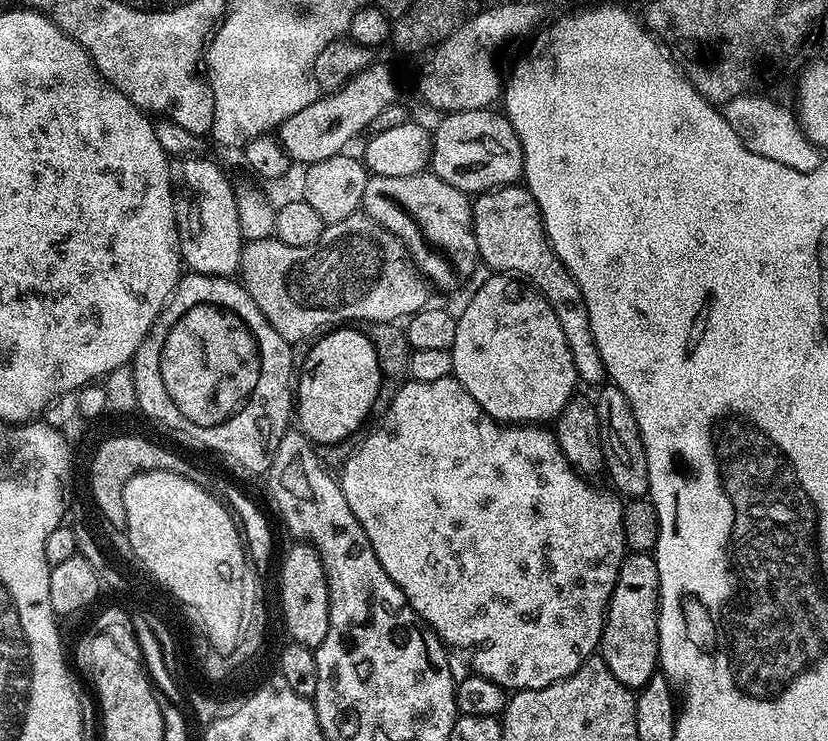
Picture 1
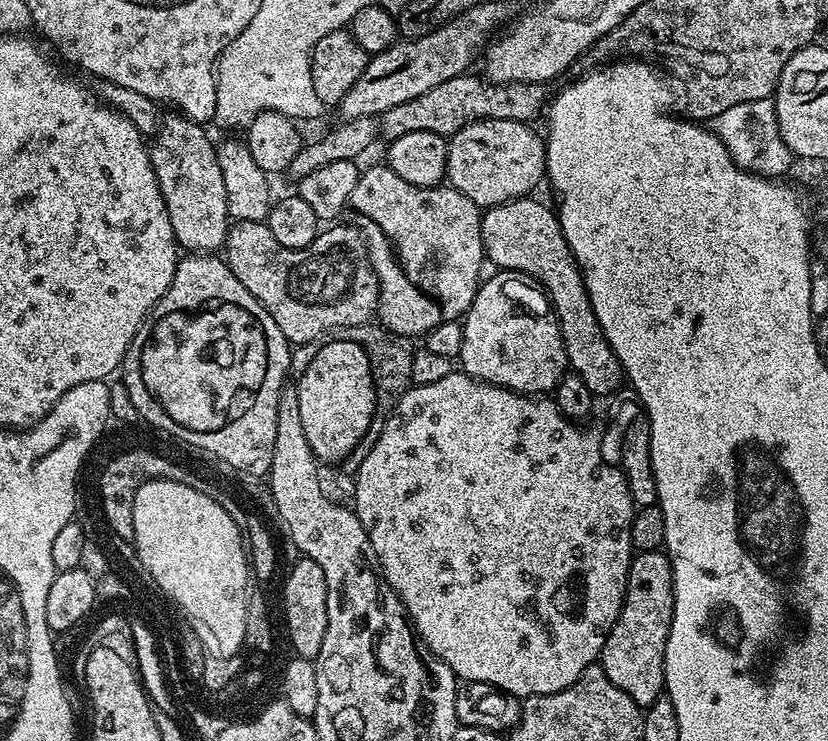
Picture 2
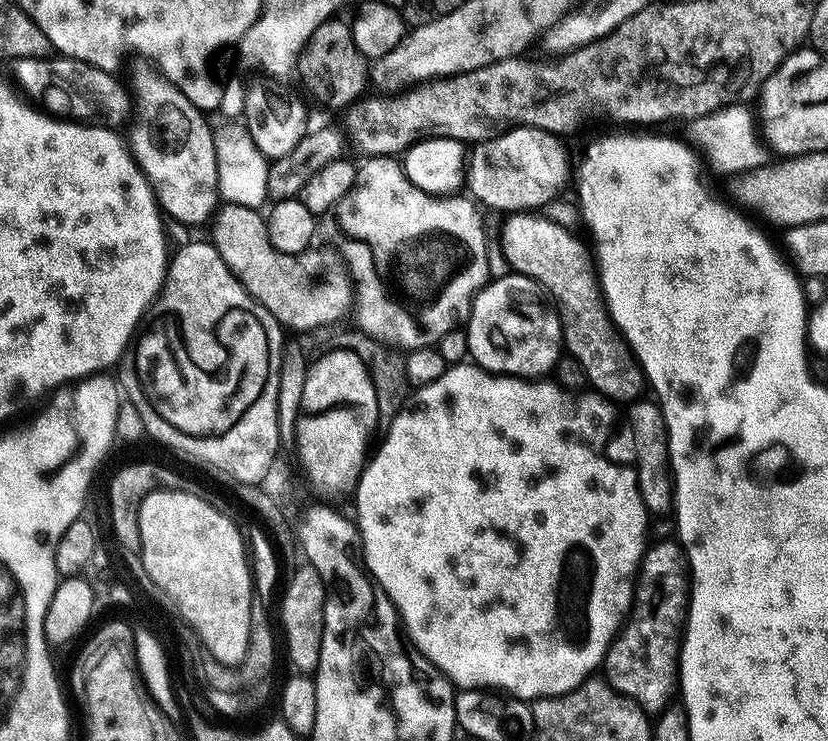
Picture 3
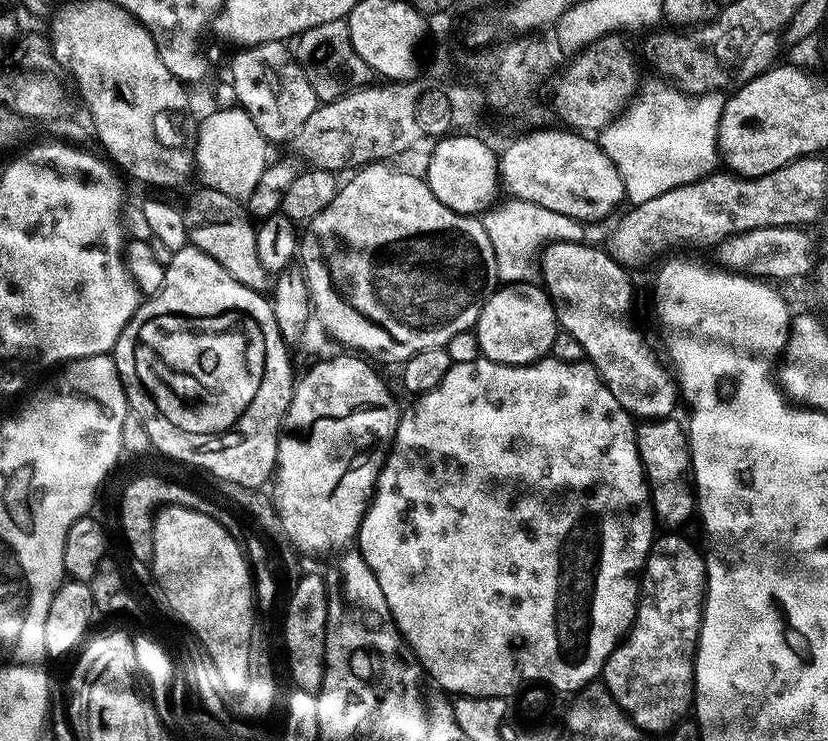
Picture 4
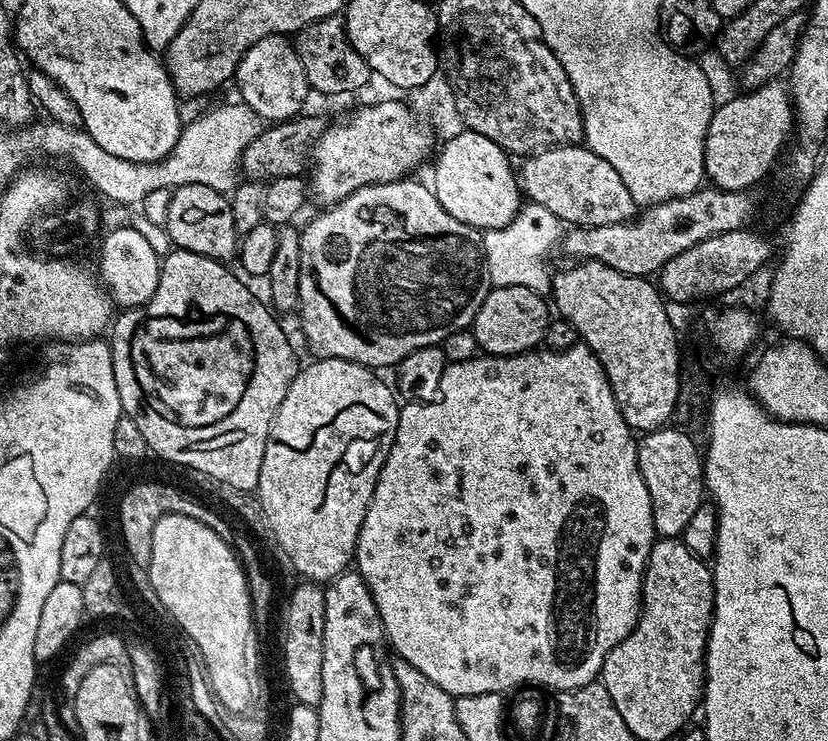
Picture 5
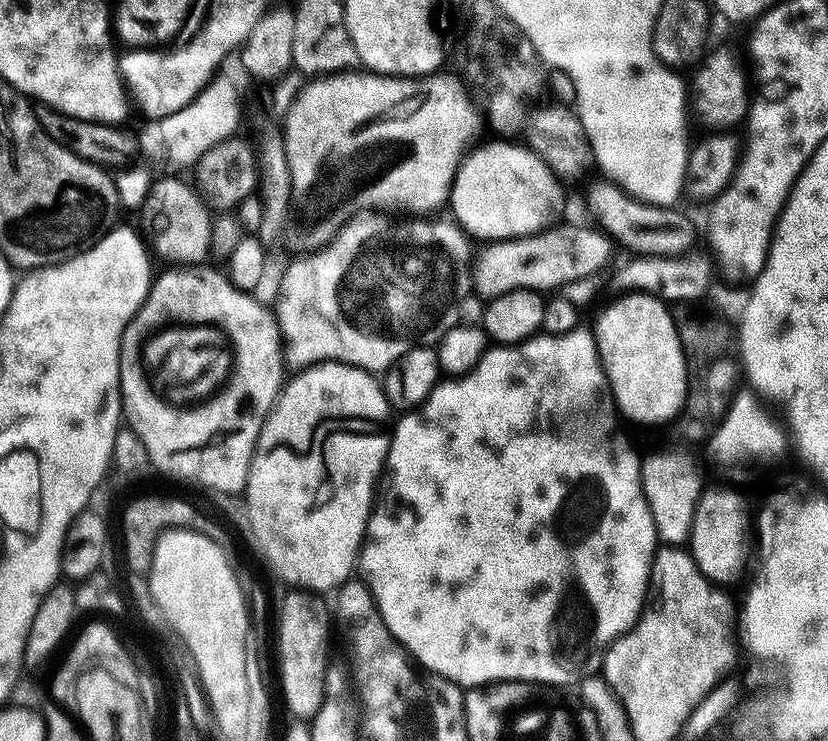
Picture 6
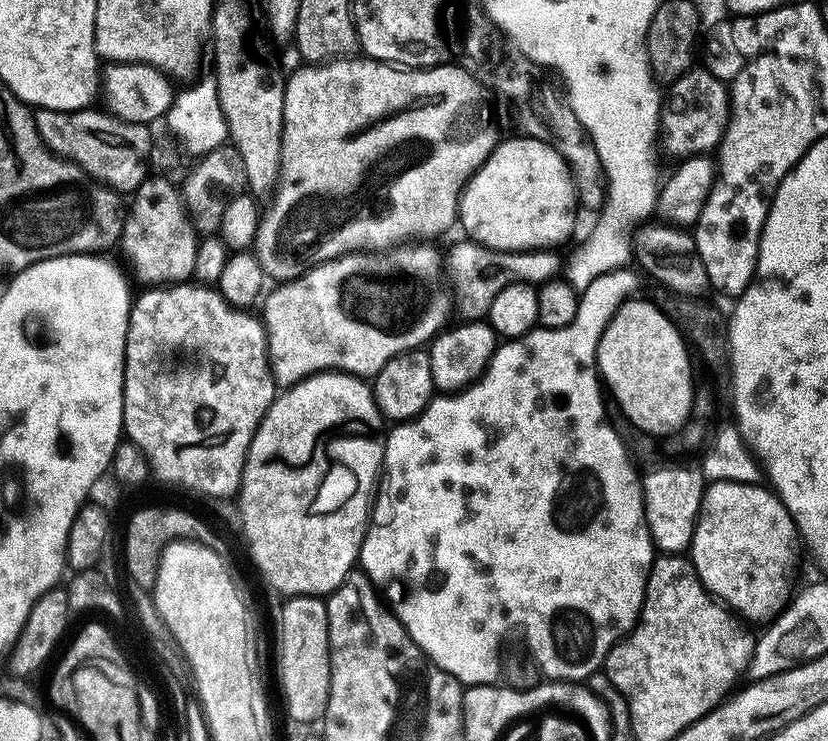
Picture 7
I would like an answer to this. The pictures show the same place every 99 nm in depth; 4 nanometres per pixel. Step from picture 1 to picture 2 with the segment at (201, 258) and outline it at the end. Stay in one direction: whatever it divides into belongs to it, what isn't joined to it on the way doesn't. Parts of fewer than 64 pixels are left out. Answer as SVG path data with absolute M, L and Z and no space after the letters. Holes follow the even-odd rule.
M179 114L165 115L160 121L160 129L157 130L154 139L150 144L150 151L152 153L152 165L154 166L154 174L158 178L158 186L162 190L162 198L166 202L166 210L170 214L170 226L176 235L176 243L181 249L187 250L192 254L212 254L217 250L223 249L224 239L228 236L230 227L230 217L228 215L227 192L226 183L223 181L222 168L219 165L219 158L217 156L217 145L212 145L212 140L207 136L205 125L196 123L195 120L187 120L185 116Z

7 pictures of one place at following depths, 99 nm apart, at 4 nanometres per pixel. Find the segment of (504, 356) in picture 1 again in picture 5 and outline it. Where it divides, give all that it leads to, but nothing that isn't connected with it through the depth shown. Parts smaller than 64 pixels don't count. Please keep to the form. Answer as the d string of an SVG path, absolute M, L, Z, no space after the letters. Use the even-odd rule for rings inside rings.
M506 286L505 288L493 287L488 296L485 295L480 301L480 308L472 319L470 331L476 339L476 347L481 353L490 356L517 356L519 352L530 352L539 349L545 343L550 315L544 305L545 297L536 293L526 286Z

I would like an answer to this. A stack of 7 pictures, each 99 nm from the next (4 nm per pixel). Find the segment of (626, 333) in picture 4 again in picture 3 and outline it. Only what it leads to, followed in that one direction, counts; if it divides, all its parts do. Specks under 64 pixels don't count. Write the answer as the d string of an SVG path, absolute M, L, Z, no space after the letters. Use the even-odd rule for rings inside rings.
M531 211L517 212L509 215L507 220L508 225L501 232L498 242L502 247L504 258L508 260L513 273L532 277L554 301L554 308L559 315L560 327L564 333L563 347L567 355L573 356L582 366L587 383L600 395L608 397L613 402L619 400L635 402L641 399L646 392L644 372L608 314L608 307L604 304L604 293L600 290L596 261L590 248L587 248L578 237L572 236L576 234L569 229L556 225L542 214L533 214Z

